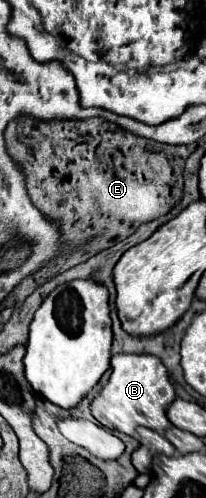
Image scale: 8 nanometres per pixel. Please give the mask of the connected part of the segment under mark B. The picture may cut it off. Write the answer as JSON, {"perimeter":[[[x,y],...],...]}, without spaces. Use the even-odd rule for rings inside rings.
{"perimeter":[[[113,355],[112,377],[100,395],[92,401],[92,415],[108,429],[132,435],[138,425],[150,427],[164,433],[172,427],[166,417],[166,407],[174,401],[176,393],[169,373],[158,357],[154,355]],[[162,423],[162,425],[156,425]]]}

